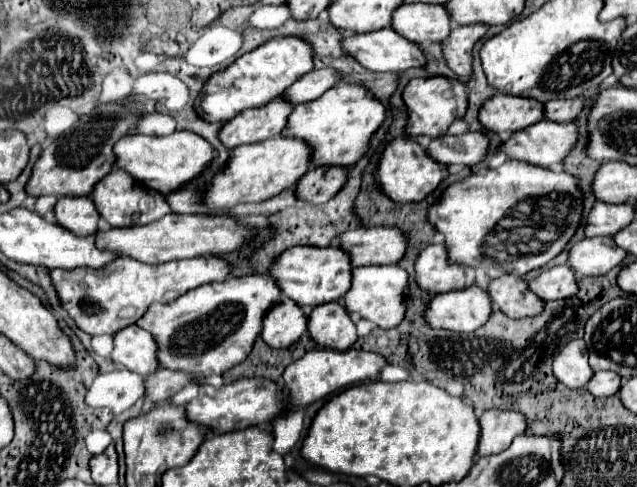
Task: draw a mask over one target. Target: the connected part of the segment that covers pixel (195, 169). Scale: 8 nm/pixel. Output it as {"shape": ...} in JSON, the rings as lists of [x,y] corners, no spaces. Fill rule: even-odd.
{"shape":[[[173,132],[169,136],[125,136],[115,144],[113,152],[117,156],[115,168],[127,170],[139,184],[155,188],[163,194],[177,192],[185,184],[199,178],[209,168],[215,156],[213,146],[195,132]]]}

